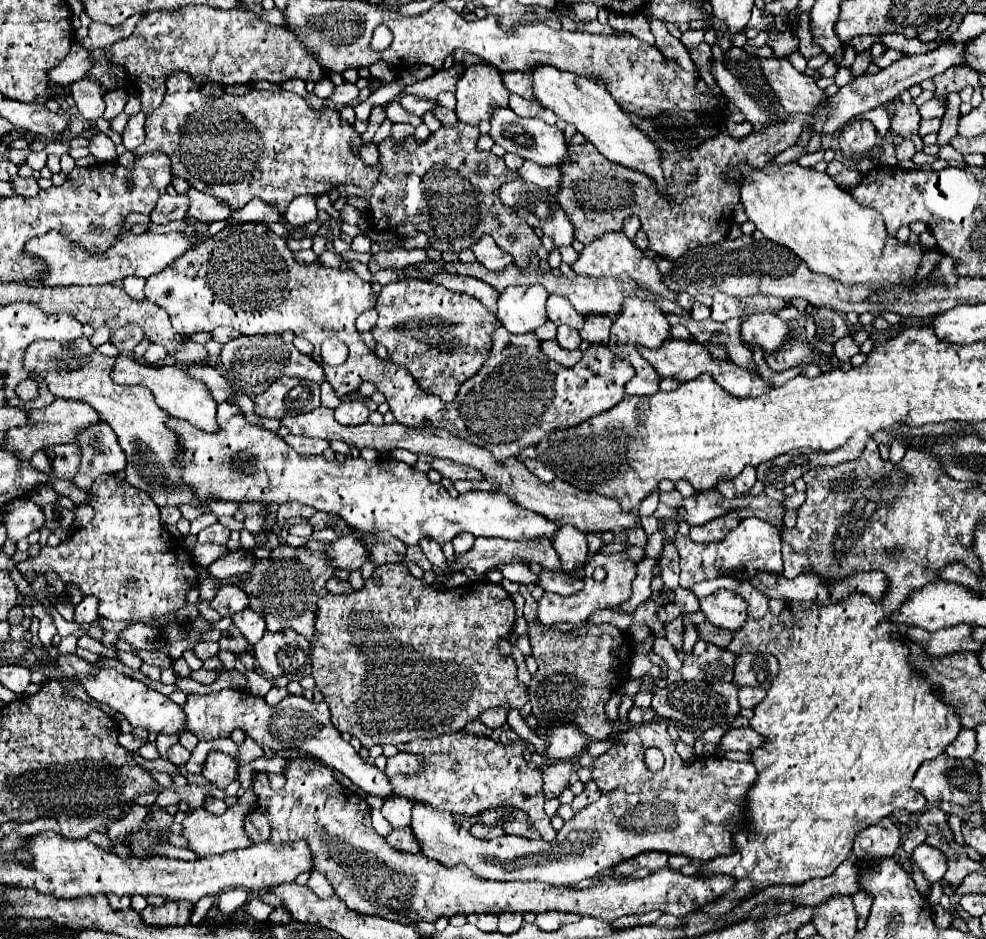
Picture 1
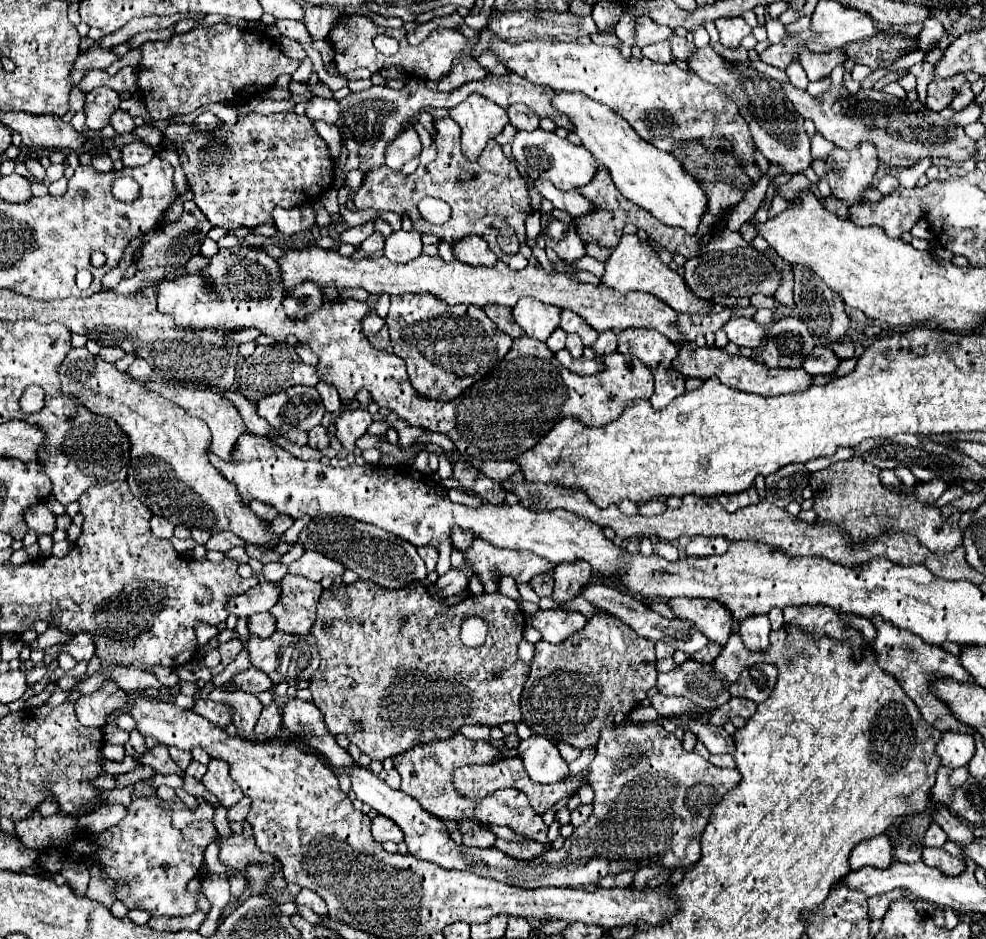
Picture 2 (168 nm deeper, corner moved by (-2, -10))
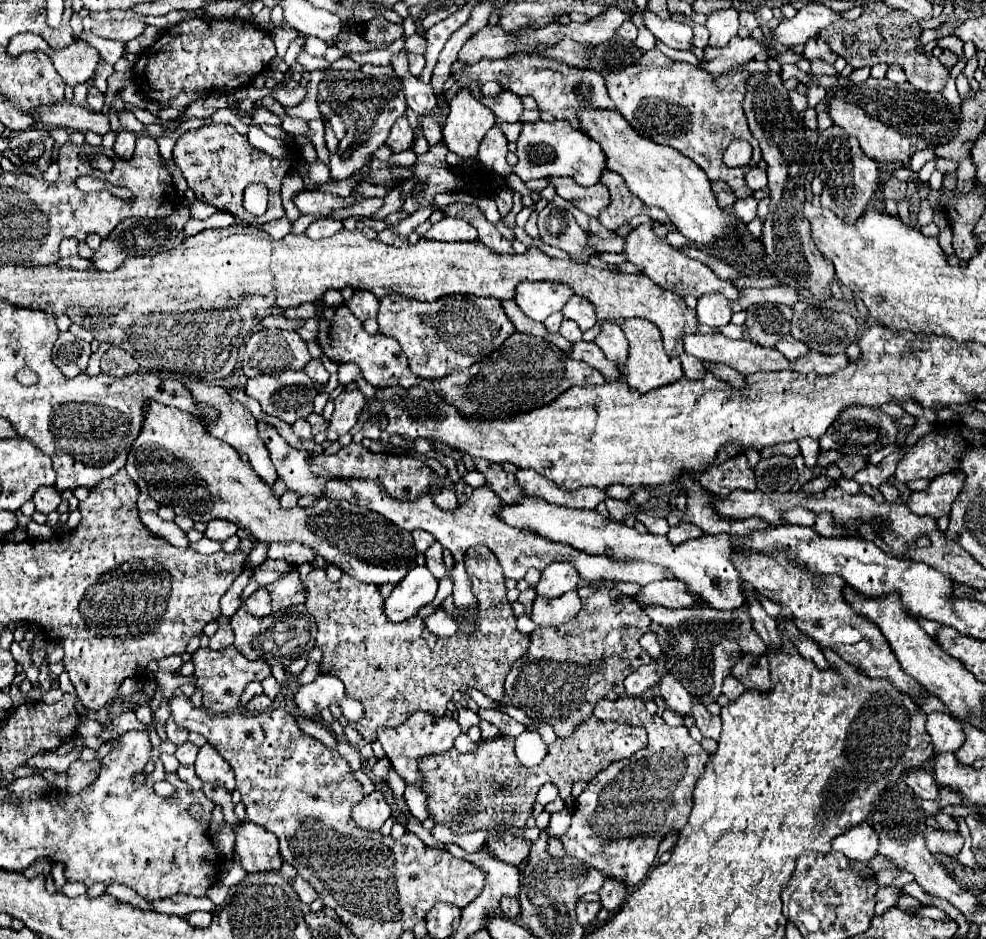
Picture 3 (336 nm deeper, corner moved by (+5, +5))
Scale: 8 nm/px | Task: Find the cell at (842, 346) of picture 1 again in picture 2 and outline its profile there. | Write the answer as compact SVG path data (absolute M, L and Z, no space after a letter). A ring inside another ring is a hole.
M815 347L813 353L803 361L803 369L809 375L829 375L839 367L841 359L829 347Z

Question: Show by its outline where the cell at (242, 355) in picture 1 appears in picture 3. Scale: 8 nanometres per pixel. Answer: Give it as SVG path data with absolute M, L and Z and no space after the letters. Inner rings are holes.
M268 328L250 336L250 340L244 346L240 366L244 374L252 378L258 374L302 370L308 362L308 346L296 332Z

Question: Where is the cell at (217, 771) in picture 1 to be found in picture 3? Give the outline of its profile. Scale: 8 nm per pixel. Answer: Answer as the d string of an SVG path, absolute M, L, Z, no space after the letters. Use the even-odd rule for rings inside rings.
M210 744L200 748L194 768L196 768L196 776L202 782L218 784L230 792L236 788L236 780L234 780L234 772L232 772L230 764Z

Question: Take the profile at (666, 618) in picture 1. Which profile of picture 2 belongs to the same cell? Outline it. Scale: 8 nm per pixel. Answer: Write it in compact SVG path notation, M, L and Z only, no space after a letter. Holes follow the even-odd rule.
M749 615L749 619L741 621L741 639L747 649L753 651L769 649L769 633L771 625L767 615Z

